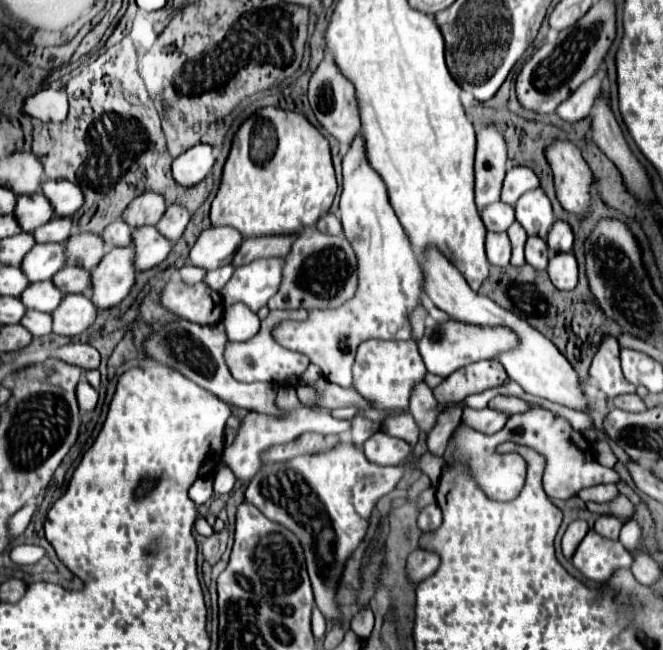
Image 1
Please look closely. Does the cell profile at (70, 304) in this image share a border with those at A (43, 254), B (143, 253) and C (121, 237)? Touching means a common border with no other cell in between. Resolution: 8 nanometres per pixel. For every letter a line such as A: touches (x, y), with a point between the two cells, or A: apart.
A: apart
B: apart
C: apart

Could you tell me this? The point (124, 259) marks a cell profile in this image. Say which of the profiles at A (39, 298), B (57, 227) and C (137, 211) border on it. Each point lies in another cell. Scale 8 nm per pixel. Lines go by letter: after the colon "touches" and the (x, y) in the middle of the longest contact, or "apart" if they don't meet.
A: apart
B: apart
C: apart

